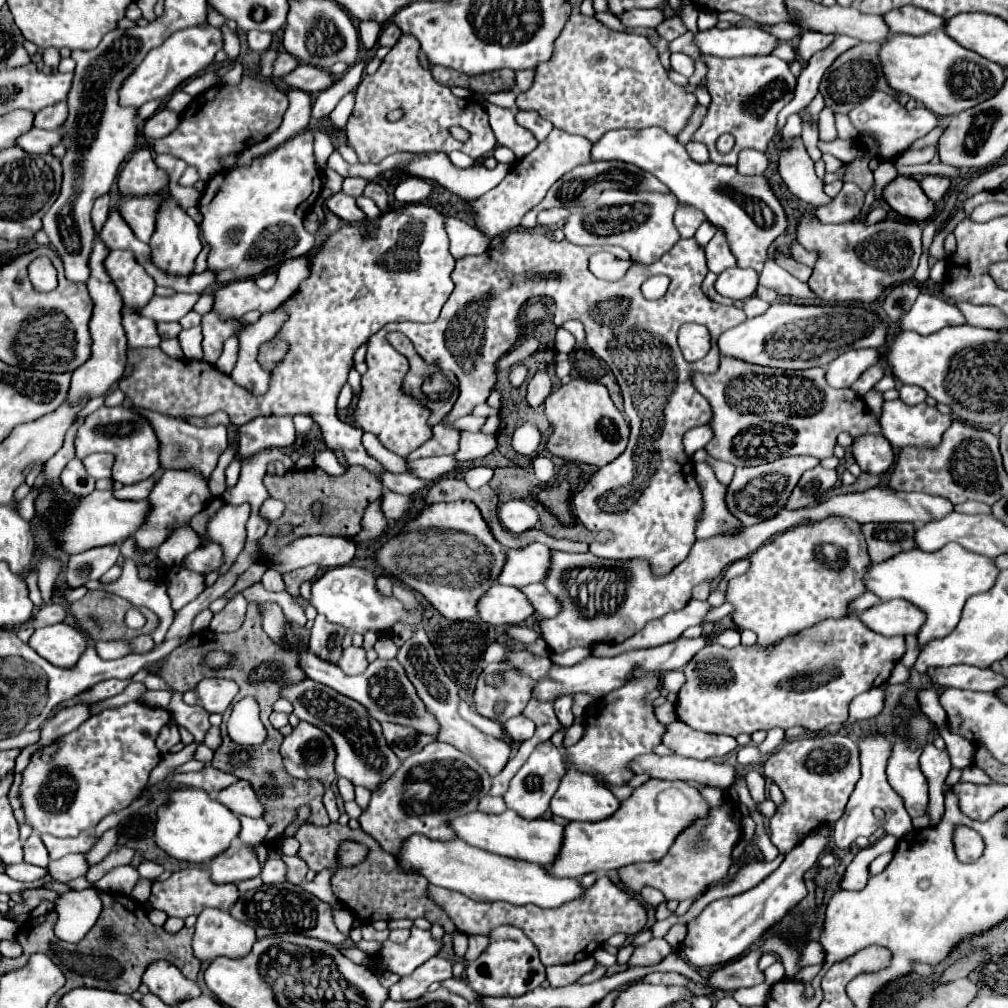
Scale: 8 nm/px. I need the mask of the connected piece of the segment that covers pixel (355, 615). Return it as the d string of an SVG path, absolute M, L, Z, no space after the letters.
M337 566L329 568L321 578L317 578L311 586L311 606L319 614L323 614L329 622L341 624L353 632L367 632L375 630L377 634L389 632L395 622L407 622L407 624L419 624L421 622L421 610L415 616L409 616L403 608L403 604L397 598L381 598L381 594L375 588L375 578L369 570L357 568L357 566Z

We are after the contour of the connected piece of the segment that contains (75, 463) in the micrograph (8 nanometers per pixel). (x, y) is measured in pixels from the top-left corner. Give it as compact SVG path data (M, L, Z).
M73 458L61 472L61 484L75 496L85 496L95 490L95 478L91 478L79 458Z

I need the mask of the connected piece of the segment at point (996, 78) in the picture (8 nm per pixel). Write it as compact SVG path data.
M943 30L923 36L893 34L881 42L879 60L887 84L895 92L905 92L939 116L959 114L997 94L1007 78L1003 68L953 42Z

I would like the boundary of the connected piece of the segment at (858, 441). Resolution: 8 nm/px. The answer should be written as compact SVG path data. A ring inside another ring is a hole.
M863 434L853 440L851 448L853 458L861 466L861 470L875 476L885 474L895 460L891 444L883 434Z

